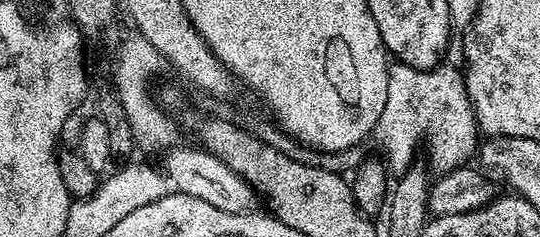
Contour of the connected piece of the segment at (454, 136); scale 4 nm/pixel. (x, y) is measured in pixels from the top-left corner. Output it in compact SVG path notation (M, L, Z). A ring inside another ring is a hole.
M395 62L388 67L388 72L385 109L371 133L372 140L385 154L388 171L395 176L405 173L414 163L413 156L422 138L427 142L433 170L442 174L466 165L478 151L479 129L462 69L448 62L440 63L432 70Z

